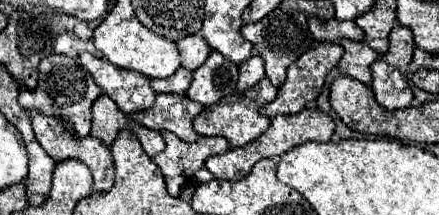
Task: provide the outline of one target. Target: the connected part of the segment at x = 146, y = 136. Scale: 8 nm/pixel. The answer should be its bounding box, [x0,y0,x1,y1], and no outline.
[139,124,165,156]

